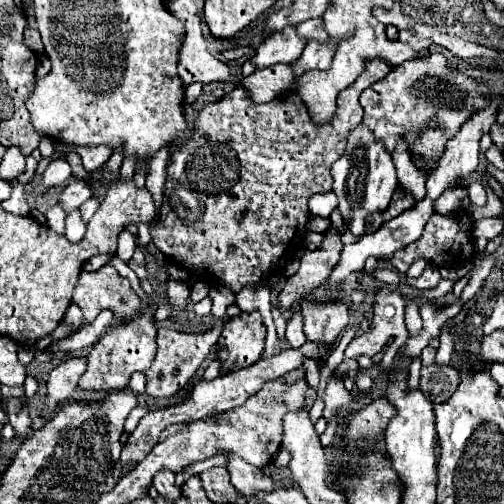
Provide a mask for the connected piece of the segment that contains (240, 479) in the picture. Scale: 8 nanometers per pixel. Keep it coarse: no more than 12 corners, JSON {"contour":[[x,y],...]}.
{"contour":[[228,454],[232,486],[252,500],[278,488],[260,468]]}

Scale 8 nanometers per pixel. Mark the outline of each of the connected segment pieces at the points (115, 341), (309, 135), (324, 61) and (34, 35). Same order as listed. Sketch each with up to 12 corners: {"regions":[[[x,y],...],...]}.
{"regions":[[[156,304],[92,346],[80,392],[128,388],[156,356]],[[368,62],[316,126],[292,90],[206,104],[170,156],[154,244],[258,288],[362,120]],[[308,42],[292,64],[294,78],[328,70],[334,42]],[[32,26],[24,32],[24,44],[34,54],[44,54],[40,32]]]}

